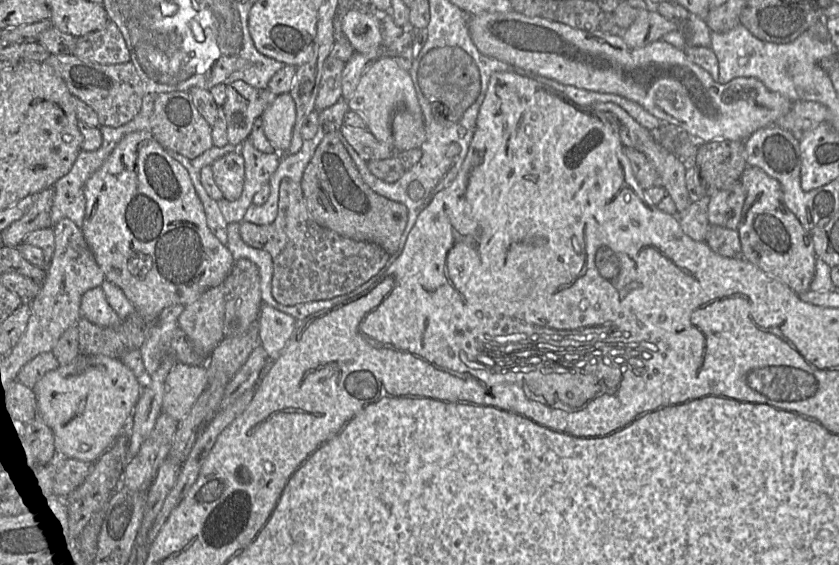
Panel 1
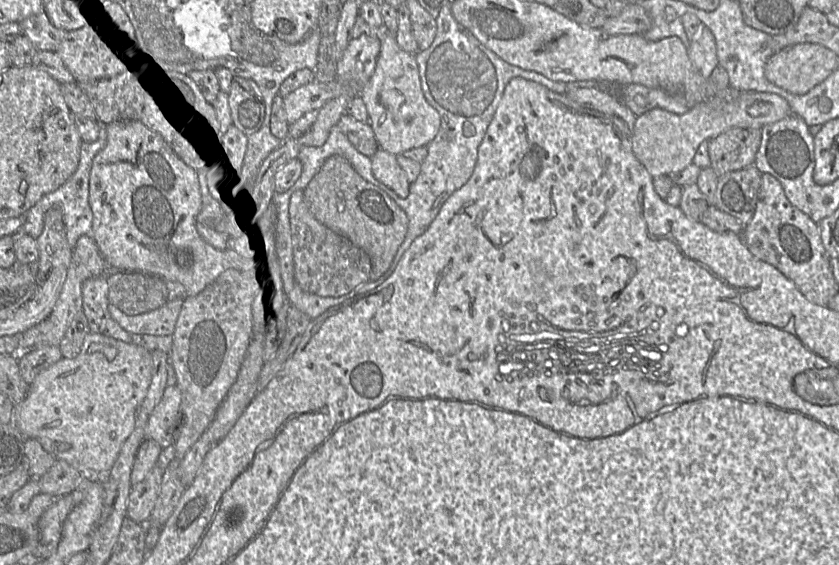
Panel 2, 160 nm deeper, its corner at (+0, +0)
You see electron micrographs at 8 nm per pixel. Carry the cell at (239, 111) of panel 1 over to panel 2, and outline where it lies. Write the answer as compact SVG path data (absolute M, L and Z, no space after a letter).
M234 77L228 103L235 130L249 137L260 129L265 118L265 105L254 81Z

